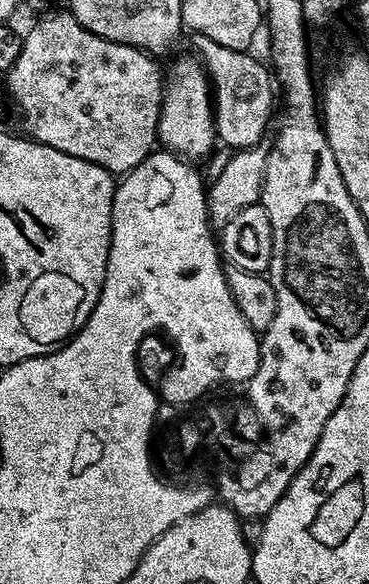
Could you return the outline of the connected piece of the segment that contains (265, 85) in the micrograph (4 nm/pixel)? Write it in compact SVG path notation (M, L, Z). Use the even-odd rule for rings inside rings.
M194 35L193 48L198 52L211 85L213 97L213 124L217 128L217 140L225 143L229 150L256 148L262 143L269 119L274 119L275 81L270 69L260 64L248 51L231 50L211 42L211 38Z

